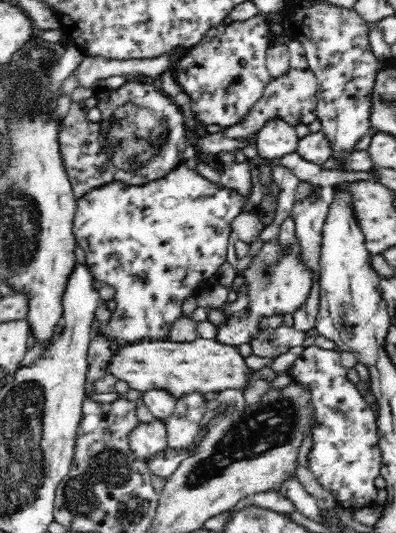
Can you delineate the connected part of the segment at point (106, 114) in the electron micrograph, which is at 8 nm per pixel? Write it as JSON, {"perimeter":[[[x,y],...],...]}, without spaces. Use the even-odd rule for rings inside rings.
{"perimeter":[[[126,82],[117,90],[99,88],[90,98],[71,102],[61,126],[59,140],[63,162],[78,199],[111,182],[141,186],[163,178],[182,163],[181,155],[186,146],[183,113],[156,84]],[[91,108],[99,108],[102,112],[98,122],[87,119]]]}

